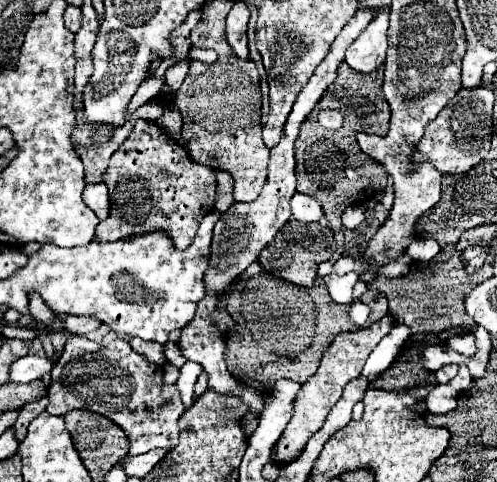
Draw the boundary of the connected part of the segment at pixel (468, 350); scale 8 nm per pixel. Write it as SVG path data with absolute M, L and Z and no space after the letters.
M473 332L458 334L448 340L448 346L466 356L473 356L476 352L475 335Z

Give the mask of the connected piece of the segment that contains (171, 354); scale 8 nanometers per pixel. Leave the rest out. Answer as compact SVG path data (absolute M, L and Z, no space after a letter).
M168 342L166 346L164 346L164 354L166 354L166 360L170 362L170 364L174 364L174 366L184 366L186 364L186 358L182 356L182 352L180 352L180 348L174 344L174 342Z

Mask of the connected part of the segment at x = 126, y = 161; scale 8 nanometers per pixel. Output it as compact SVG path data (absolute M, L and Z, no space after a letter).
M138 120L124 146L110 158L104 182L114 204L110 218L100 222L96 230L96 238L102 242L164 230L172 236L178 250L186 250L196 236L200 220L214 210L214 170L192 162L180 144L166 138L160 128L148 120Z

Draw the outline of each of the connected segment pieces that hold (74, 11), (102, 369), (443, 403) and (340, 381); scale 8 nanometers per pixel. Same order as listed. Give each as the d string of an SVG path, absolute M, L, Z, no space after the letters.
M68 6L66 8L66 14L64 14L64 20L66 20L66 28L76 34L82 26L82 10L76 8L76 6Z
M30 292L28 302L30 314L42 326L50 328L52 332L66 334L66 346L56 360L52 370L52 384L48 388L50 404L46 412L50 414L66 414L70 410L90 410L96 414L106 416L116 426L124 430L130 440L128 456L146 454L160 446L176 446L178 444L178 420L186 412L184 402L176 384L164 384L164 368L150 362L142 354L134 352L128 340L116 338L110 346L100 346L84 336L70 334L62 326L58 314L54 314L38 292Z
M436 386L426 398L426 410L430 414L448 414L458 406L458 392L452 386Z
M386 314L384 318L380 318L378 322L370 322L366 324L366 328L360 328L358 332L342 332L334 338L334 342L328 346L328 350L324 352L322 356L322 362L316 370L314 376L310 376L306 380L306 384L300 388L300 392L296 394L296 400L294 400L294 414L282 434L282 438L276 442L274 450L272 450L272 460L274 462L292 462L294 458L300 456L300 452L304 450L306 442L312 438L312 434L316 434L328 412L332 410L332 406L338 402L338 398L342 396L342 390L344 386L352 380L352 378L358 378L370 352L376 348L376 344L396 326L396 320Z

